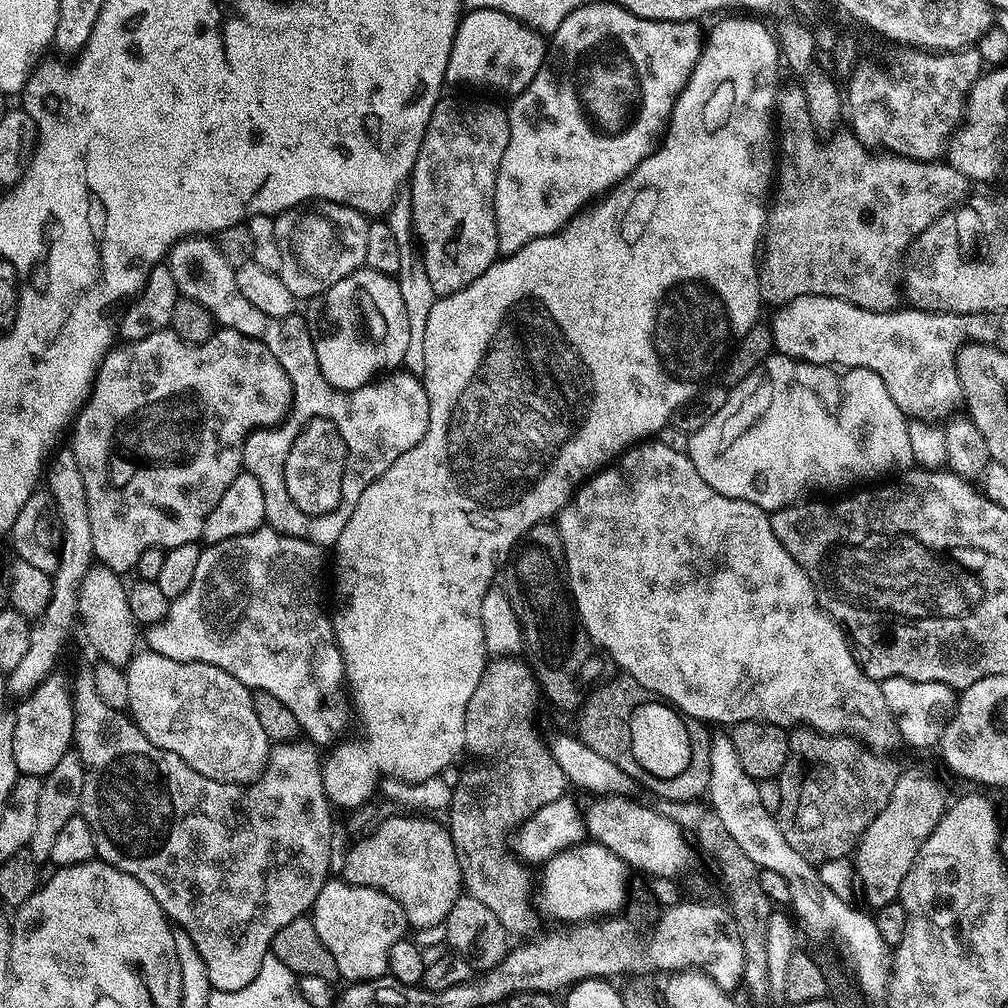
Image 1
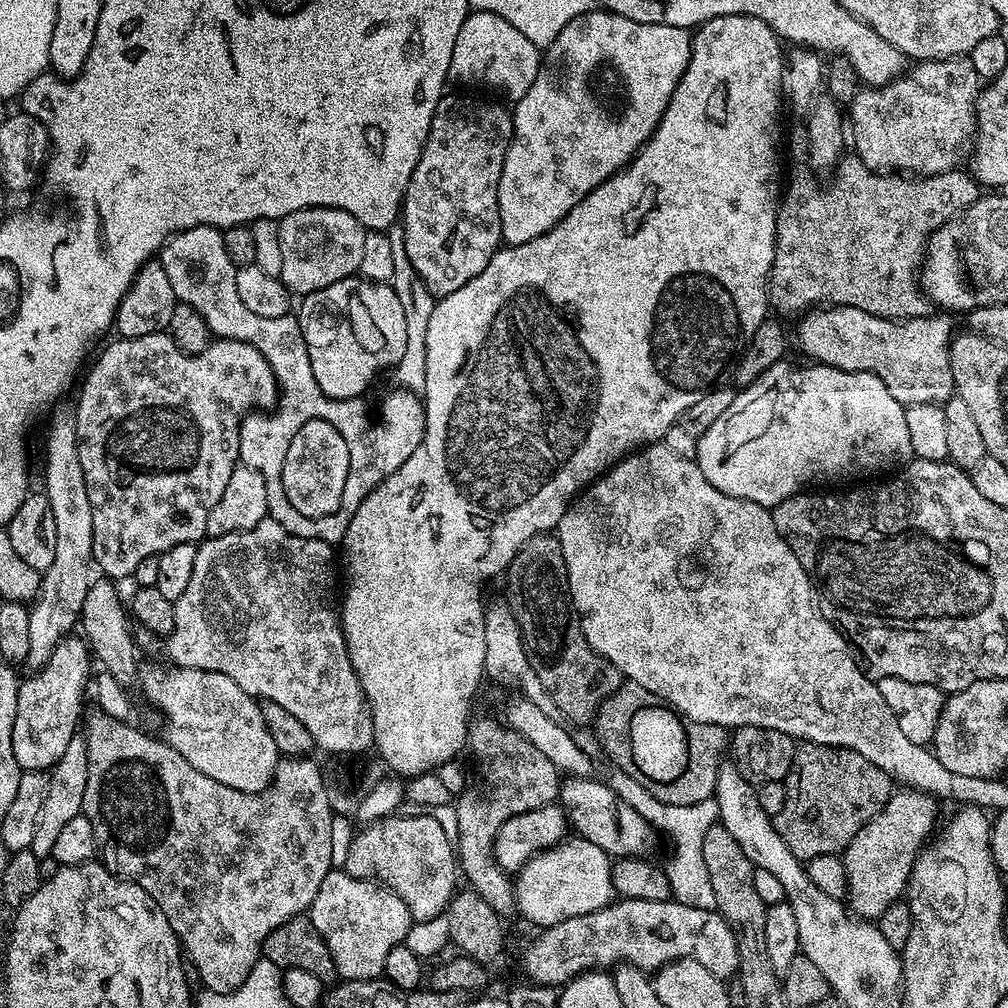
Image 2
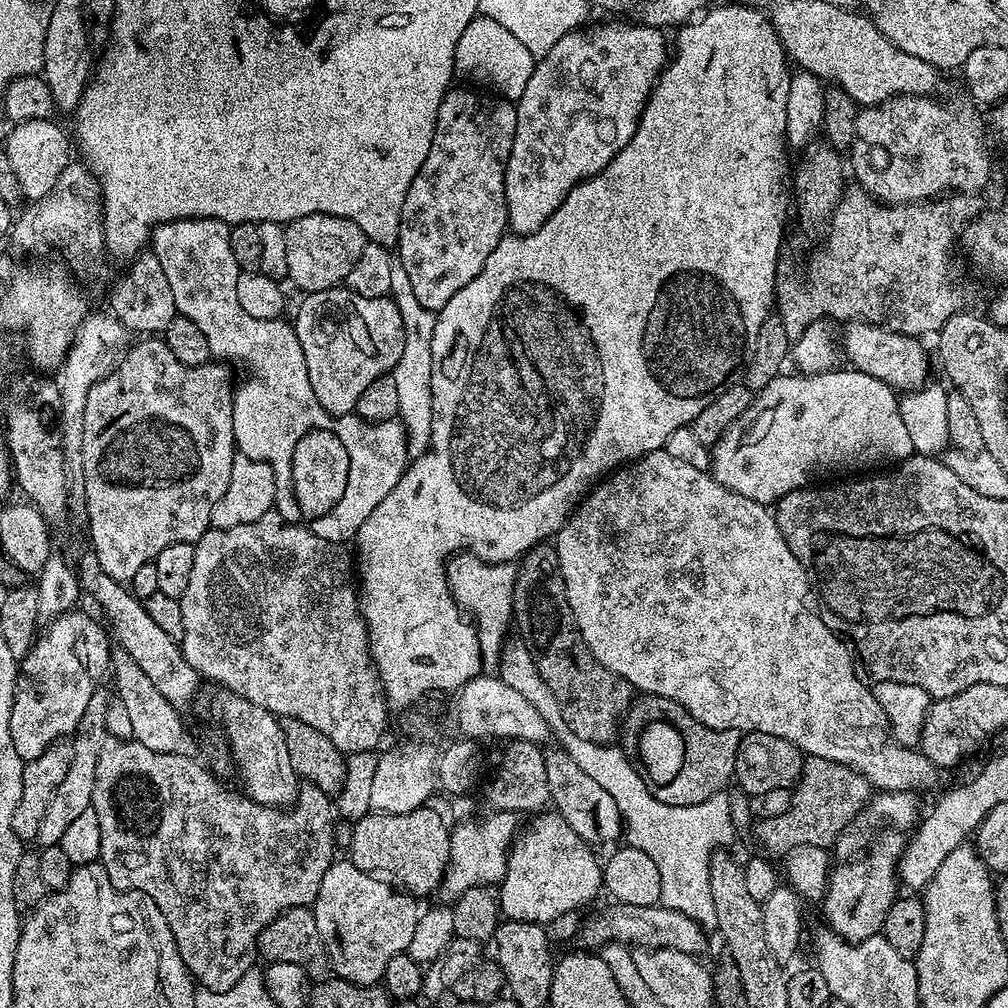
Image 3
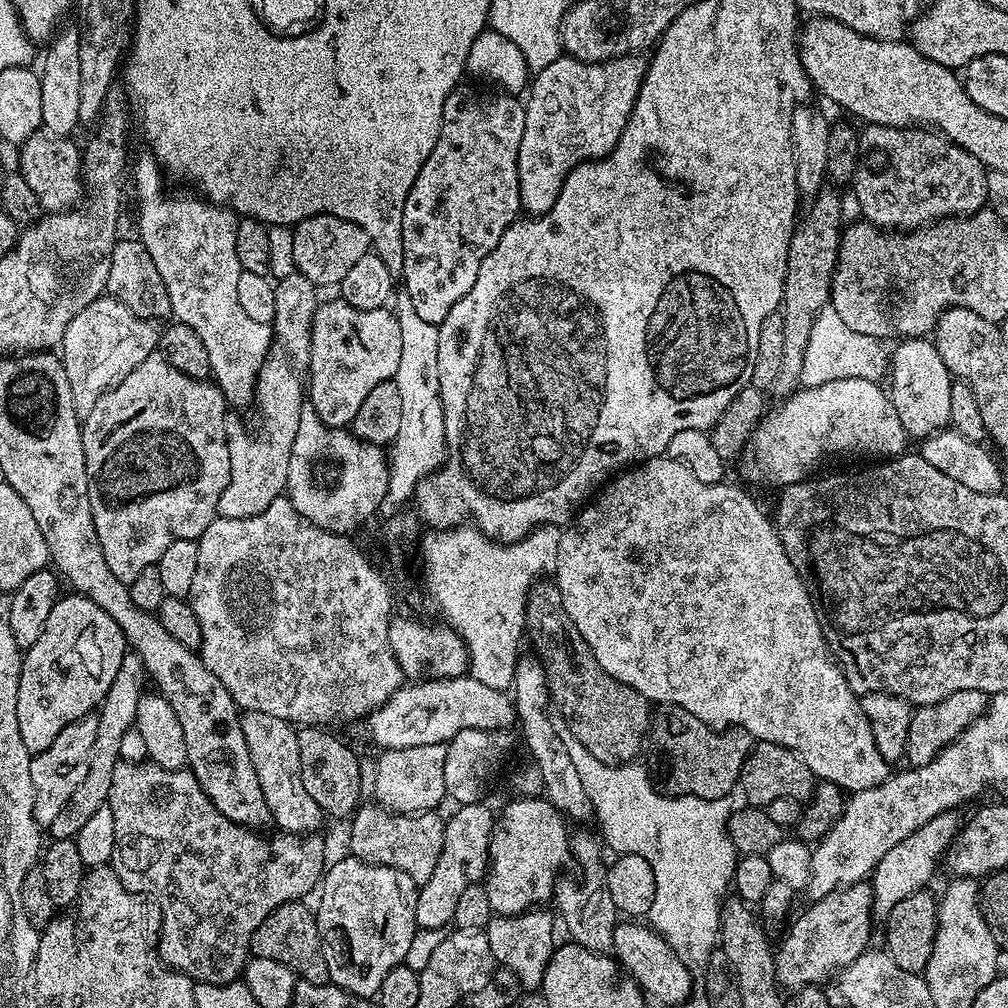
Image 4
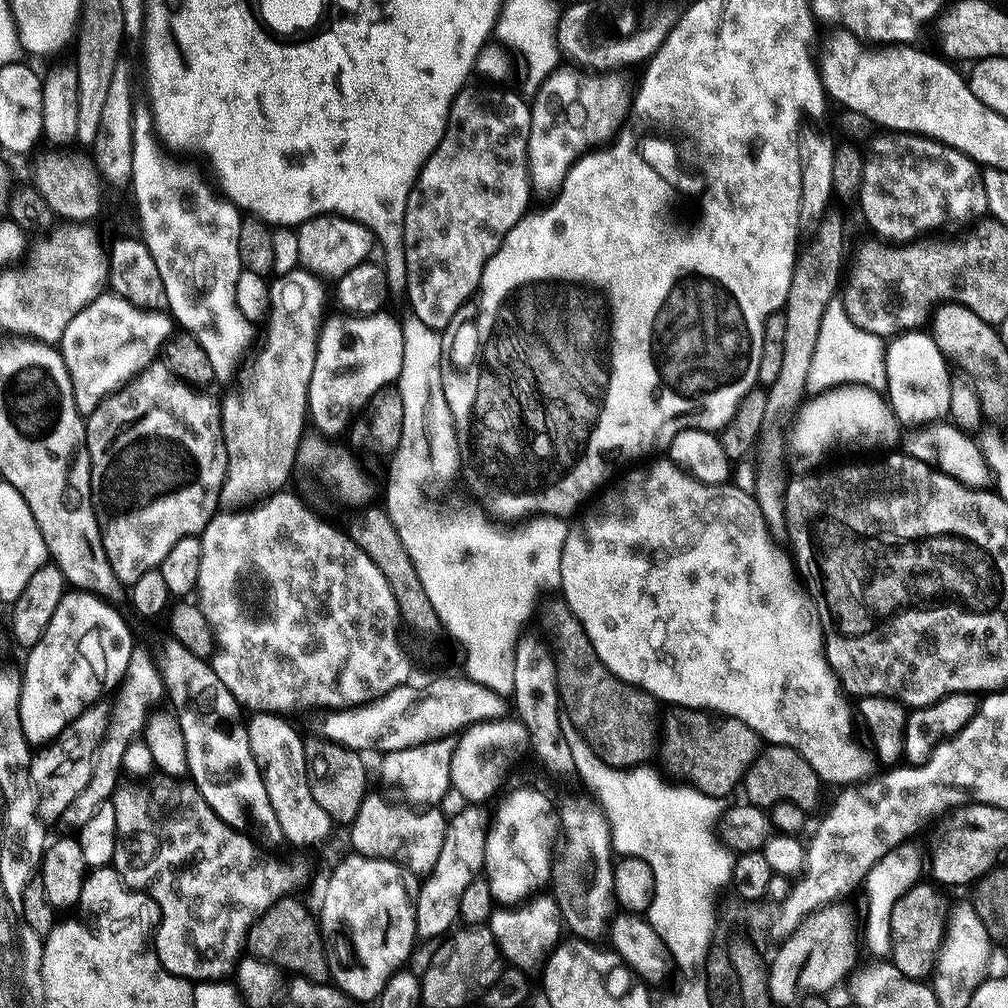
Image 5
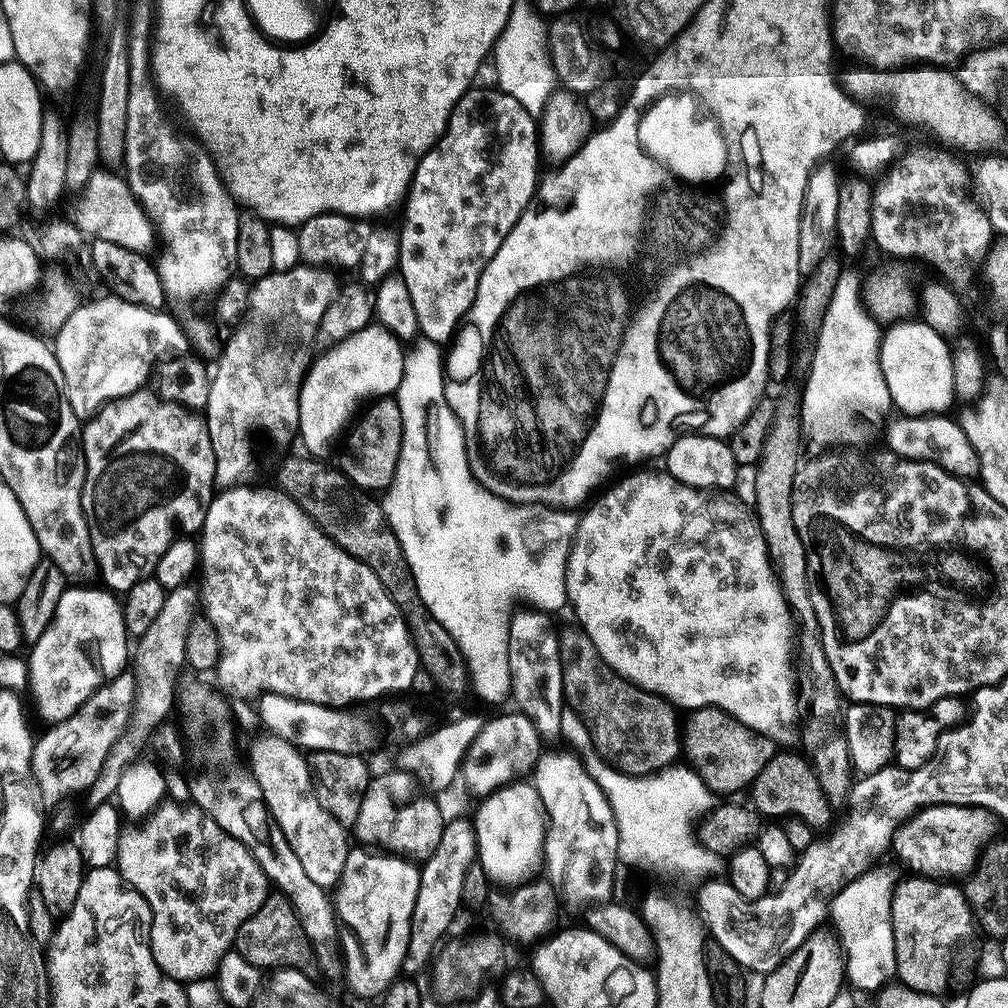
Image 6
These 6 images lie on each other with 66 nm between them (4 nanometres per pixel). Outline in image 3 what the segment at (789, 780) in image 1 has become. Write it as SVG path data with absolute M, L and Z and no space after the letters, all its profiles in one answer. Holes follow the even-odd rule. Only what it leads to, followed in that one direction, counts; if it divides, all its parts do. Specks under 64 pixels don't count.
M813 756L810 760L810 766L805 767L794 791L791 793L792 805L785 812L778 813L777 816L768 816L765 820L757 819L754 824L756 836L770 851L780 852L779 854L787 853L788 849L798 846L818 846L819 848L831 849L842 833L847 832L857 823L858 817L867 808L868 801L872 799L873 795L872 785L861 772L847 768L844 764Z

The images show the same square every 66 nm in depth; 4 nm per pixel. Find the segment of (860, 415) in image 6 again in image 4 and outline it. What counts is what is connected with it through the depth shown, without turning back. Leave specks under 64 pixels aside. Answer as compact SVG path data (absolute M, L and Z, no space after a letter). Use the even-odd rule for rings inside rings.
M826 303L816 315L811 326L810 341L806 346L803 359L800 384L803 387L824 385L826 382L841 380L846 377L858 377L863 380L881 381L888 372L888 356L882 350L883 345L872 336L850 330L838 315L832 304Z

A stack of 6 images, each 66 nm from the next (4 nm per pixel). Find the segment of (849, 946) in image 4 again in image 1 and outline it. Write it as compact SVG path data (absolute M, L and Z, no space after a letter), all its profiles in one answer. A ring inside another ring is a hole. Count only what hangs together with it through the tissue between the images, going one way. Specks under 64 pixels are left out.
M901 771L898 782L894 786L894 794L890 794L890 802L886 802L882 814L878 814L878 818L874 818L874 822L870 822L870 826L866 826L862 838L856 843L854 849L856 877L859 887L862 889L862 896L864 892L865 898L868 899L869 906L867 905L867 907L869 909L875 910L887 904L897 903L902 878L908 873L918 850L924 845L926 838L934 830L934 826L938 826L949 803L950 796L944 793L943 786L930 773Z

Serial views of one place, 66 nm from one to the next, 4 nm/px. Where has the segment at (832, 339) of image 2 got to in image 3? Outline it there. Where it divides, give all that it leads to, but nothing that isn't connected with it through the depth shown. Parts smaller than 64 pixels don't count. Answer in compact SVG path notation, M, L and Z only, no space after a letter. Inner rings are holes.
M865 320L845 323L843 328L842 352L852 359L851 367L855 371L870 374L904 394L925 387L929 379L928 352L920 345L923 343L917 337L904 336L900 332L893 332L885 325L868 324Z

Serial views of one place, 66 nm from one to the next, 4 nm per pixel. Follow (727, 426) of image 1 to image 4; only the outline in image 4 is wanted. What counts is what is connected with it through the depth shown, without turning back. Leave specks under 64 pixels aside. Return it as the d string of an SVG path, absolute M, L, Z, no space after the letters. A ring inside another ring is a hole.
M846 377L841 380L826 382L824 385L814 385L812 387L801 387L792 393L791 396L785 396L779 402L780 405L776 409L769 411L761 420L758 427L752 431L752 438L747 446L744 447L742 453L742 461L744 460L744 476L752 484L776 484L775 486L783 486L785 484L796 484L800 480L807 480L817 471L820 460L824 460L827 456L872 456L868 458L891 458L899 456L905 451L904 448L910 443L910 437L905 432L902 422L898 418L898 410L892 405L892 397L887 391L880 389L881 385L875 380L863 380L858 377Z

